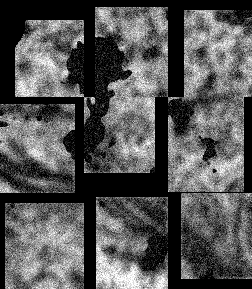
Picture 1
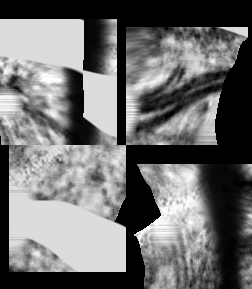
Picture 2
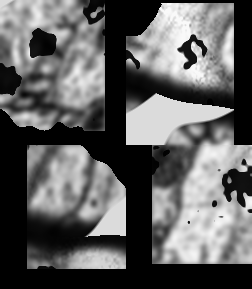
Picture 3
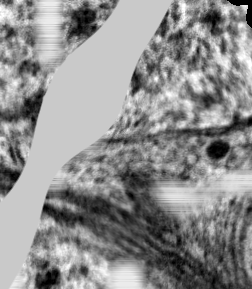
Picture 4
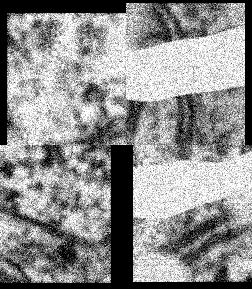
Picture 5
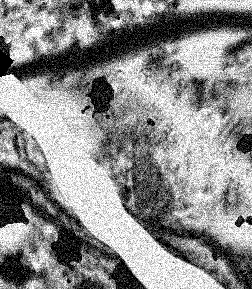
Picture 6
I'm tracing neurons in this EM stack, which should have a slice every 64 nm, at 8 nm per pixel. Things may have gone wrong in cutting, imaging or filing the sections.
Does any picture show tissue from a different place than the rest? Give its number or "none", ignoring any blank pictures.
3

